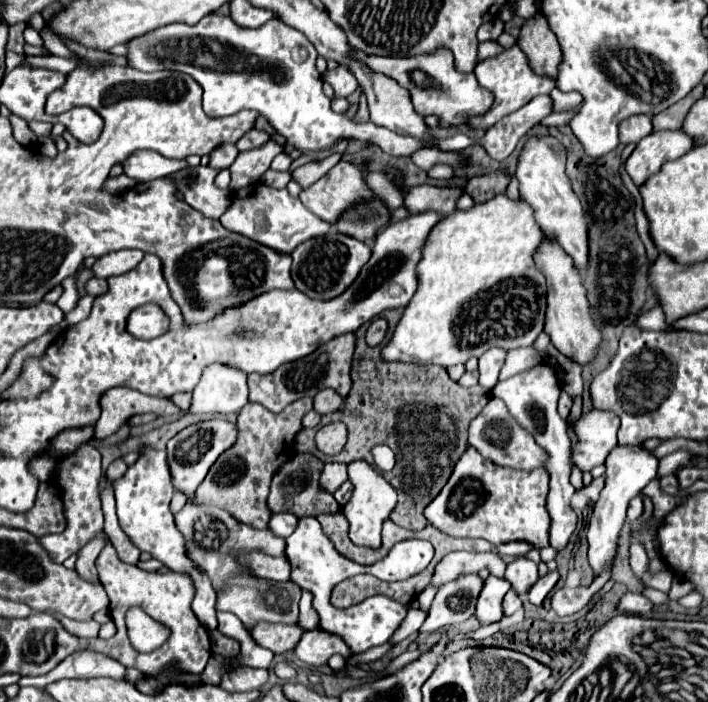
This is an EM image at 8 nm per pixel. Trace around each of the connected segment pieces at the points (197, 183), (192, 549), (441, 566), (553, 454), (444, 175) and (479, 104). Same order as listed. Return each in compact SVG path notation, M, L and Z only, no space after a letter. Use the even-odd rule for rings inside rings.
M188 167L178 175L170 175L178 185L178 191L186 197L186 203L198 209L202 215L210 219L218 219L232 201L232 191L218 189L214 185L218 171L212 167Z
M188 497L182 511L176 513L176 527L186 537L188 555L206 567L206 571L212 577L214 589L218 591L216 609L218 611L230 611L234 613L246 629L256 625L260 619L270 623L296 623L298 621L298 601L300 601L300 587L294 581L268 581L268 579L254 579L248 575L246 569L242 569L236 563L236 555L242 551L260 549L274 557L284 555L284 539L278 535L272 535L270 529L254 529L250 525L244 525L236 521L228 511L222 511L214 505L198 505L192 503L192 497Z
M466 551L450 553L438 563L436 573L432 577L432 585L448 583L450 579L456 579L460 573L470 573L470 571L478 573L484 567L490 569L492 575L504 577L506 563L494 553L466 553Z
M538 365L526 373L514 375L508 381L498 381L496 387L492 389L492 395L502 399L508 407L508 411L516 417L516 421L532 433L536 443L546 451L548 459L544 463L544 469L550 475L550 493L546 499L546 509L550 513L550 545L556 551L562 551L570 535L576 529L576 513L570 507L570 499L574 495L574 487L570 483L570 473L572 473L572 461L570 461L570 437L566 431L566 421L558 415L558 395L560 395L560 381L558 375L552 367L548 365Z
M436 164L429 171L429 176L434 179L451 179L454 176L453 169L445 164Z
M438 47L434 53L428 55L414 55L414 57L374 57L366 55L362 51L354 51L354 61L364 63L370 67L376 67L378 73L394 79L400 87L410 91L410 99L414 109L420 115L436 115L440 121L440 127L456 127L468 123L468 117L484 115L486 109L492 107L494 95L480 87L474 73L460 73L454 67L454 55L446 47Z

